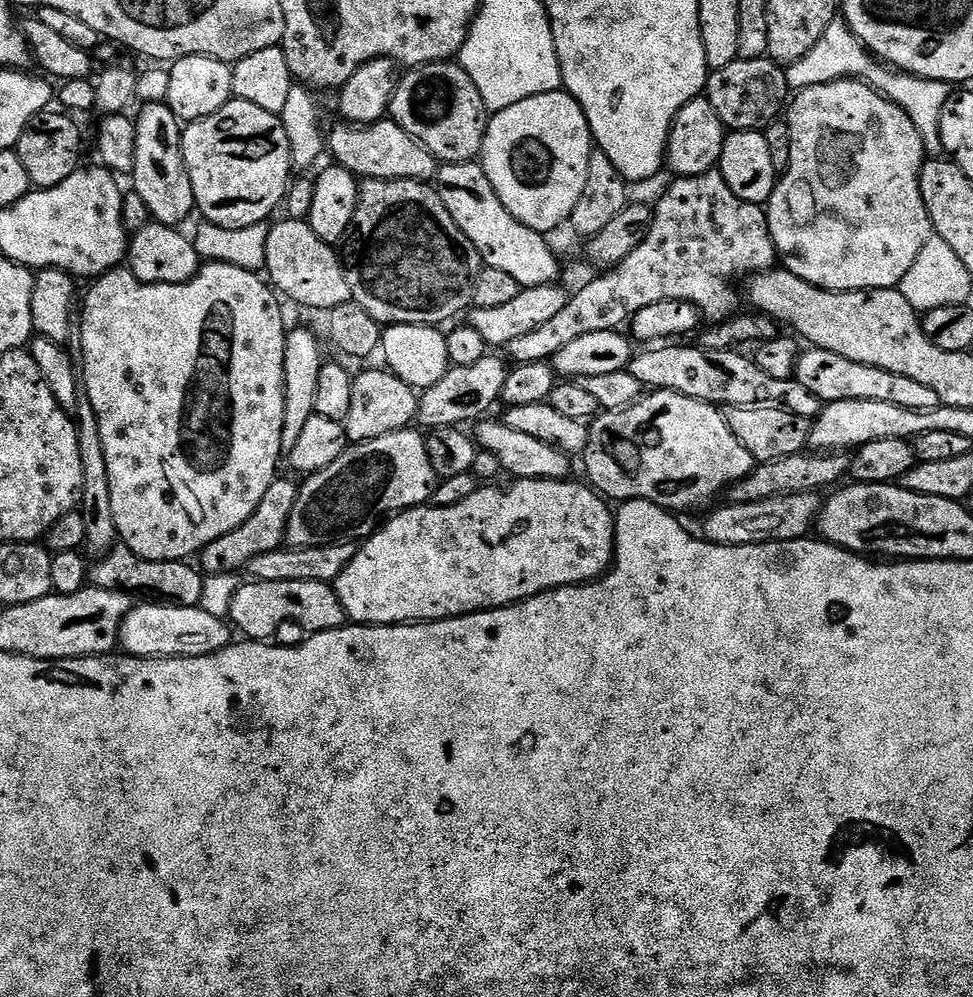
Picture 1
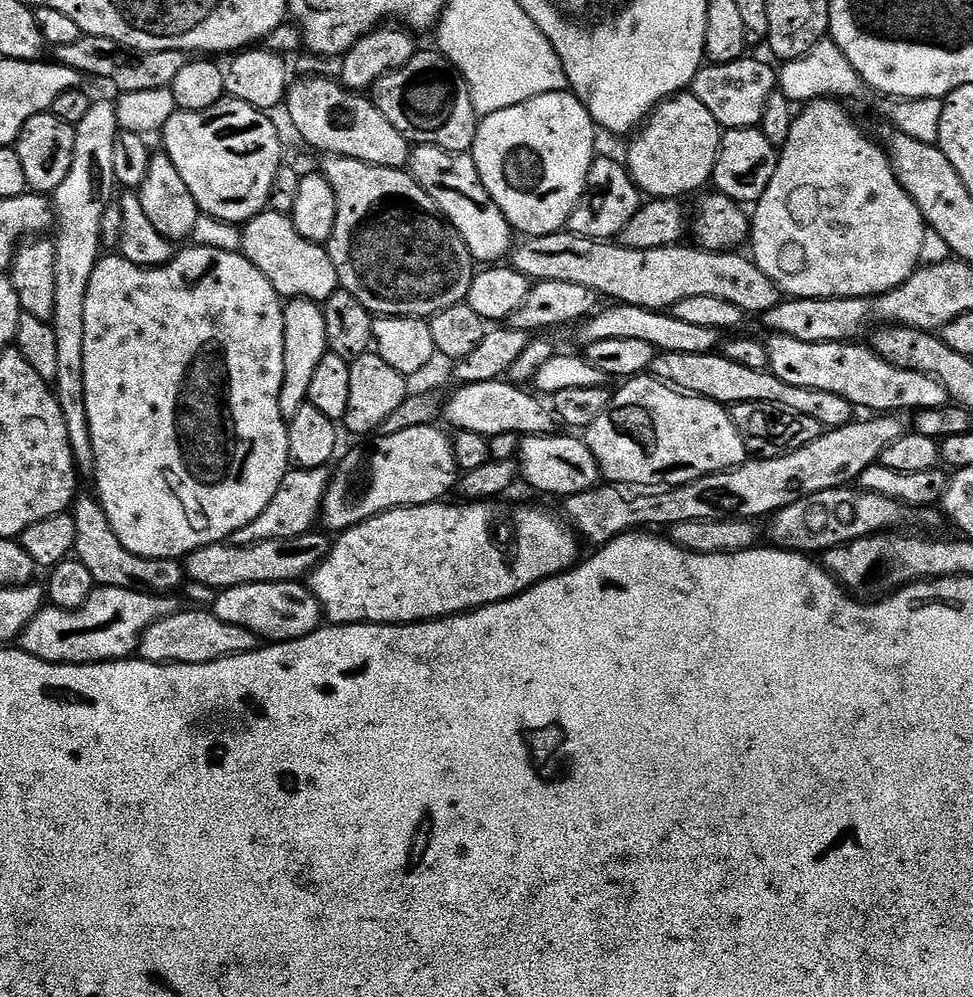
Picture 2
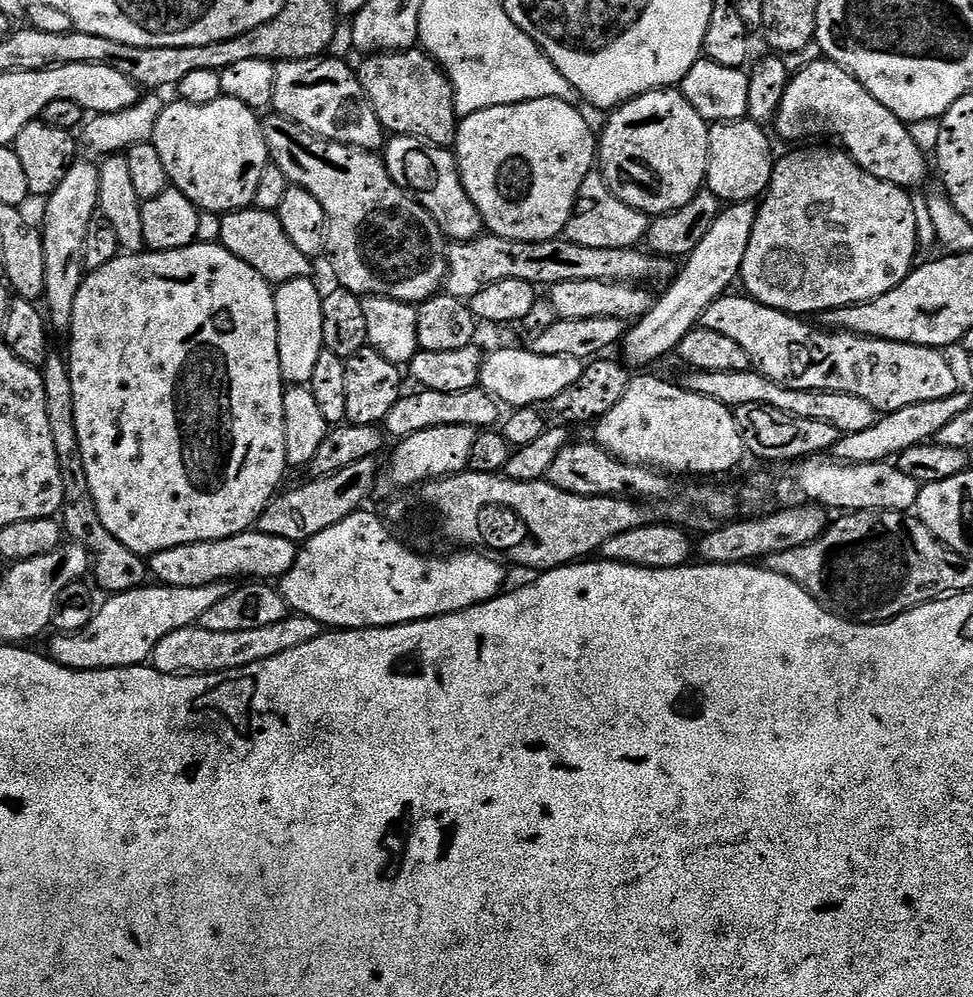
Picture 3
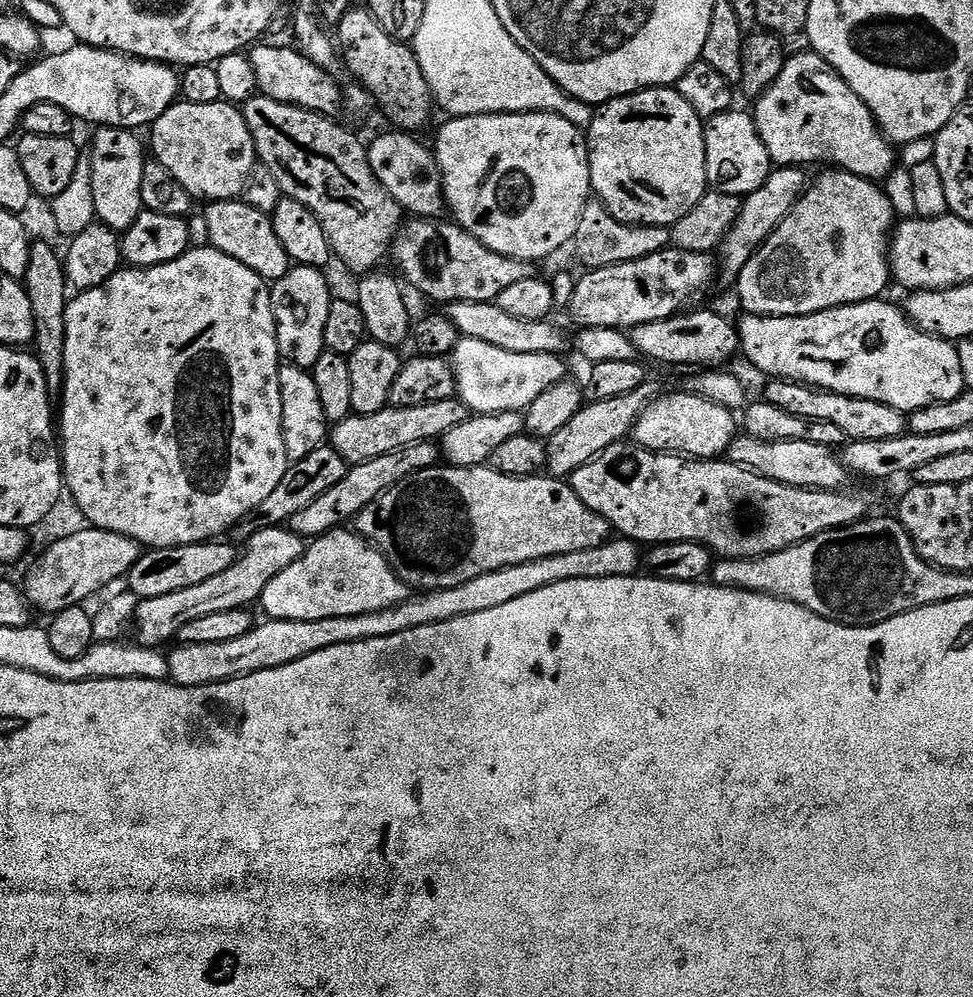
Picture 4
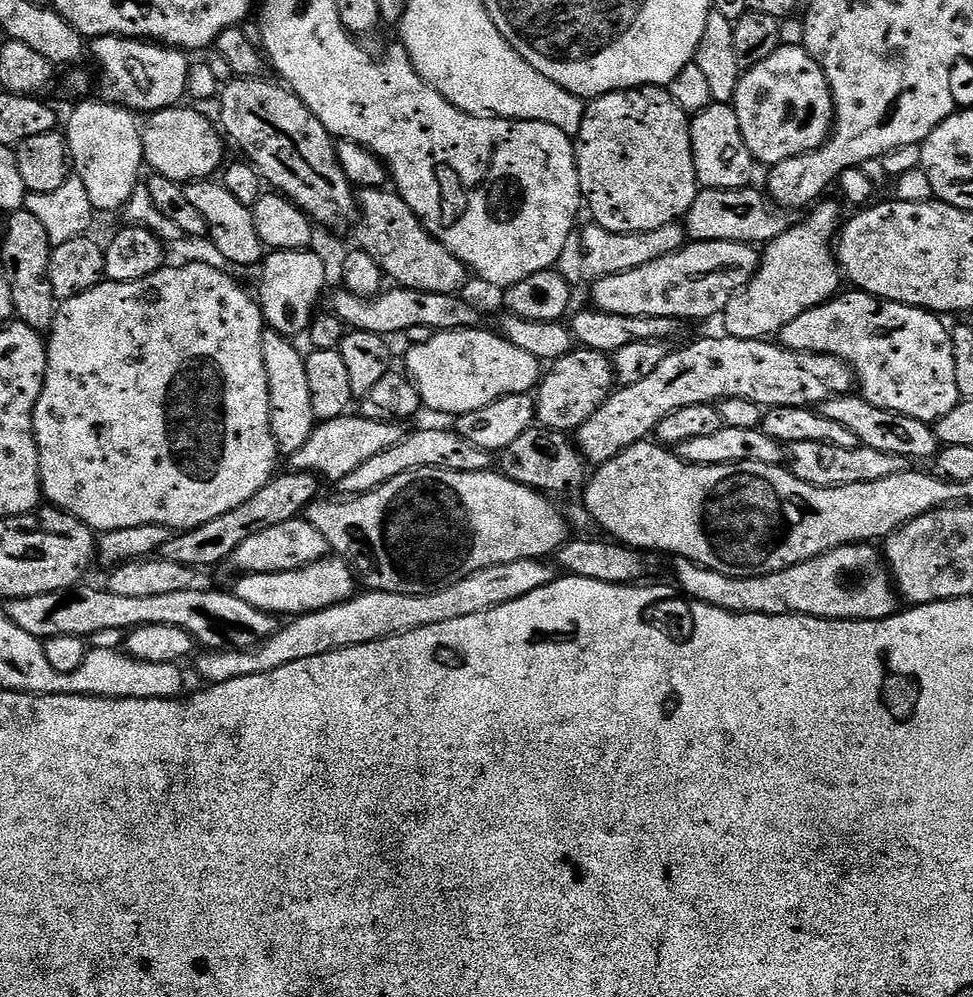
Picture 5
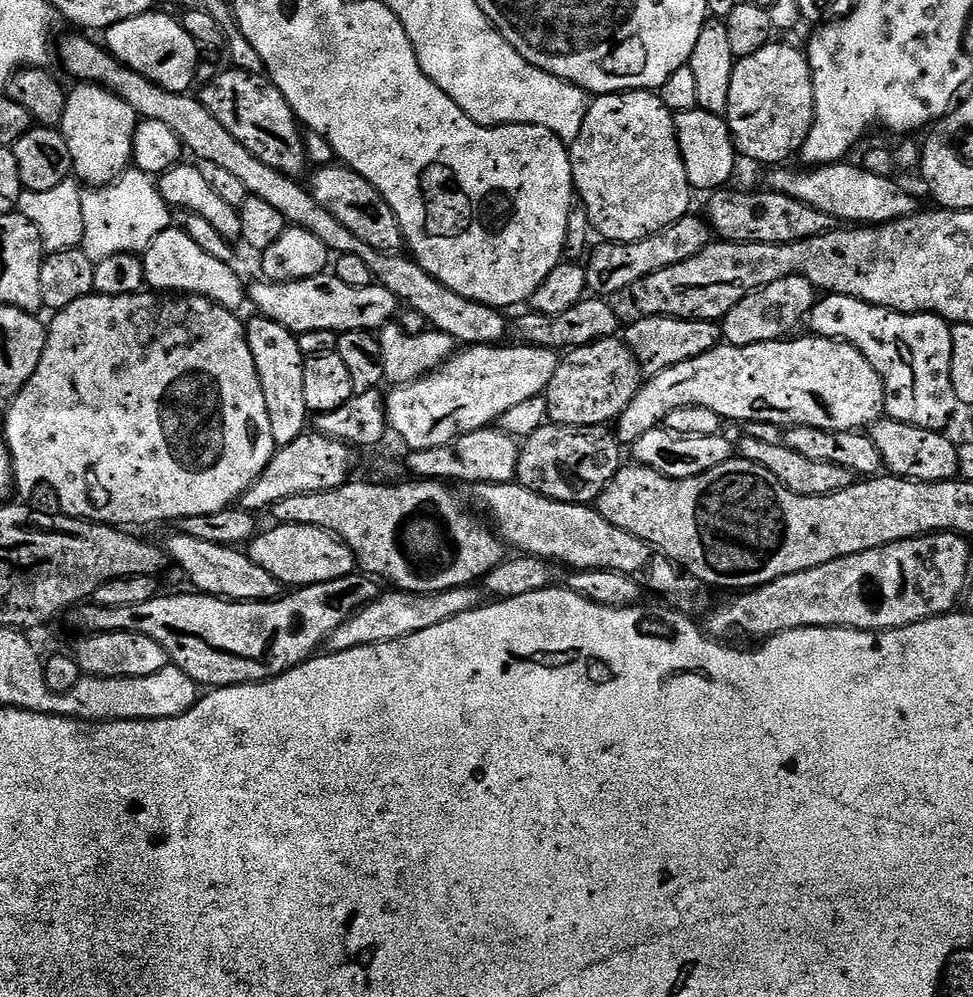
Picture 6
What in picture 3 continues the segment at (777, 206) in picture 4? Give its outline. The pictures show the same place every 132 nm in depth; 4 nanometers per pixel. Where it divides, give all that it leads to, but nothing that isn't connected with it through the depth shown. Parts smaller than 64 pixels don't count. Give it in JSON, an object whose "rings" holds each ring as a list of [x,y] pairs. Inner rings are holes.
{"rings":[[[743,200],[741,204],[729,203],[718,214],[714,226],[698,246],[683,261],[682,267],[672,277],[668,288],[653,303],[651,310],[645,316],[641,316],[625,331],[622,341],[625,365],[636,370],[644,370],[647,364],[660,360],[677,351],[692,329],[697,327],[706,314],[706,306],[714,302],[719,296],[725,295],[732,283],[740,280],[742,262],[746,258],[746,250],[750,246],[750,234],[754,230],[757,205],[750,200]]]}

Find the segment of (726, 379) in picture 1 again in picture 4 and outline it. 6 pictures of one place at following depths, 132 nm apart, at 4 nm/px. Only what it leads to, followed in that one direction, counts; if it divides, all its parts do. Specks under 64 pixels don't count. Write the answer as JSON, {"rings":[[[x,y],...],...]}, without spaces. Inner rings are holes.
{"rings":[[[776,378],[768,382],[764,388],[763,399],[767,403],[778,406],[778,410],[786,410],[786,414],[794,414],[804,420],[830,422],[838,426],[838,430],[842,430],[848,440],[878,442],[878,438],[898,438],[906,432],[905,413],[894,410],[894,406],[837,392],[825,392],[822,388],[813,388],[790,380]]]}

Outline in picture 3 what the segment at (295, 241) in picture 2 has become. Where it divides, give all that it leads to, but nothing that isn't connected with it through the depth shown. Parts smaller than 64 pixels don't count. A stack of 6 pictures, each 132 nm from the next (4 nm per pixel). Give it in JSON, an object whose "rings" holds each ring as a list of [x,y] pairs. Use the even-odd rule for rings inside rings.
{"rings":[[[253,206],[221,215],[220,220],[219,243],[230,250],[230,254],[242,258],[246,266],[258,270],[258,274],[262,274],[262,278],[266,278],[269,284],[279,286],[291,280],[306,280],[313,275],[313,257],[302,254],[302,250],[298,250],[298,246],[290,242],[286,230],[282,230],[282,222],[277,213],[263,212]]]}

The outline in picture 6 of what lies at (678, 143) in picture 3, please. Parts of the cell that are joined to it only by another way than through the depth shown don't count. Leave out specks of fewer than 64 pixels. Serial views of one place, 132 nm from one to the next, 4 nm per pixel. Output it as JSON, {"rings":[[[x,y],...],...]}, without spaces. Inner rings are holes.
{"rings":[[[652,90],[609,92],[589,103],[586,122],[578,138],[570,142],[572,187],[579,203],[586,208],[595,235],[613,244],[629,244],[645,240],[666,226],[689,215],[694,189],[688,180],[686,166],[676,137],[676,118]]]}

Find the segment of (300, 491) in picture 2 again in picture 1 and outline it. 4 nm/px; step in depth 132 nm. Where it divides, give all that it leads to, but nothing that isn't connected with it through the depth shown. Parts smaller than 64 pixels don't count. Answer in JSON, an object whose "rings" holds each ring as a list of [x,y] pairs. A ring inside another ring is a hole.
{"rings":[[[276,479],[270,490],[266,490],[262,502],[258,502],[254,514],[250,514],[250,518],[246,518],[242,526],[230,530],[230,534],[222,534],[222,538],[214,538],[214,542],[210,542],[203,552],[199,553],[199,567],[209,577],[224,576],[227,572],[245,569],[254,558],[258,558],[258,554],[270,554],[270,550],[278,550],[285,543],[288,515],[290,510],[294,510],[297,491],[297,481]]]}

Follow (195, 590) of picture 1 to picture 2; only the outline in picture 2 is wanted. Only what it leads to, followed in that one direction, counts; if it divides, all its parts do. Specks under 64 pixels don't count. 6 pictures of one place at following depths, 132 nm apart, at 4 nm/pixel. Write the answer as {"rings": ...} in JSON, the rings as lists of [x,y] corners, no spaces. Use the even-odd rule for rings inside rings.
{"rings":[[[77,495],[70,509],[70,515],[74,518],[74,526],[78,526],[78,538],[76,539],[76,551],[74,553],[75,559],[80,560],[82,566],[86,566],[86,570],[90,570],[90,575],[94,577],[94,582],[97,586],[134,590],[135,592],[148,592],[151,596],[175,597],[177,595],[176,591],[183,584],[186,584],[184,565],[180,560],[171,560],[170,558],[142,558],[130,550],[126,550],[126,546],[122,546],[122,542],[118,542],[118,534],[114,534],[114,530],[106,518],[106,514],[100,506],[100,501],[95,495]]]}

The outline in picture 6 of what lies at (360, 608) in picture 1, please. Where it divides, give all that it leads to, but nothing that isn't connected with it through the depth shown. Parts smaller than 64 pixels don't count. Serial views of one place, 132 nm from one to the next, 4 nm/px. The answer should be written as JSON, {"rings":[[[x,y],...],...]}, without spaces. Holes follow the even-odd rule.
{"rings":[[[173,531],[166,543],[168,559],[192,579],[191,587],[206,596],[223,597],[226,600],[274,600],[281,595],[282,586],[262,566],[249,558],[247,551],[236,546],[225,546],[214,542],[202,542],[190,538],[190,534]]]}

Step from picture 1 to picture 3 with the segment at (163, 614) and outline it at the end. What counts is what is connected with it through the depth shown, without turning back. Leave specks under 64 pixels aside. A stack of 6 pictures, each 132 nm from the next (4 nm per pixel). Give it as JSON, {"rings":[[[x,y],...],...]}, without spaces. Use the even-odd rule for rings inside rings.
{"rings":[[[295,614],[288,615],[282,622],[274,622],[274,626],[258,626],[258,630],[233,630],[230,634],[218,634],[218,630],[193,626],[166,634],[166,638],[162,638],[162,642],[158,642],[152,651],[150,664],[162,674],[171,676],[225,672],[274,658],[274,654],[286,654],[286,650],[306,646],[306,642],[314,642],[314,638],[321,635],[322,625],[318,621]]]}

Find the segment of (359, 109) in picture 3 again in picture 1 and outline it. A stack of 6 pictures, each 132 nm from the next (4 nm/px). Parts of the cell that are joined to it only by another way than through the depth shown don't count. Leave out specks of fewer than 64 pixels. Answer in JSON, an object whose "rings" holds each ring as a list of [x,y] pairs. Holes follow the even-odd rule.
{"rings":[[[385,118],[377,124],[365,124],[363,126],[343,126],[336,128],[326,136],[326,148],[339,167],[351,172],[357,178],[370,180],[419,180],[432,182],[436,179],[438,161],[430,154],[402,126],[398,126]]]}

